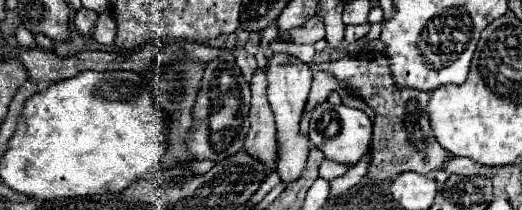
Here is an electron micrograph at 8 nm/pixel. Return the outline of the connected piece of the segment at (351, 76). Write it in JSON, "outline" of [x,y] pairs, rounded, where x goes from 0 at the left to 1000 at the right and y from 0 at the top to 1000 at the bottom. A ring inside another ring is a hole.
{"outline":[[[695,252],[684,271],[653,271],[646,290],[630,290],[630,300],[615,300],[615,310],[596,310],[600,338],[626,338],[638,348],[649,395],[665,405],[669,424],[676,424],[684,452],[692,452],[715,519],[718,519],[718,586],[715,586],[715,690],[711,690],[711,795],[703,814],[703,843],[711,852],[753,852],[757,833],[772,824],[772,814],[795,814],[818,843],[830,843],[830,824],[837,805],[849,805],[852,776],[868,748],[860,719],[852,719],[833,643],[830,643],[830,605],[822,586],[822,548],[818,548],[818,500],[822,500],[822,433],[799,433],[799,424],[780,424],[780,414],[761,414],[753,386],[753,348],[738,290],[738,262],[711,262],[711,252]]]}

